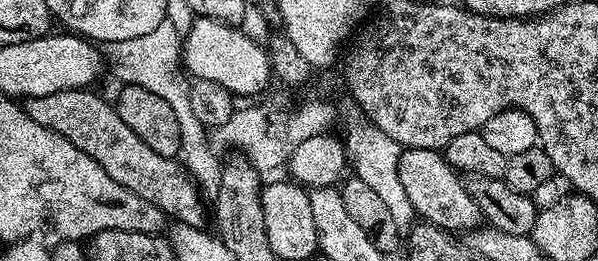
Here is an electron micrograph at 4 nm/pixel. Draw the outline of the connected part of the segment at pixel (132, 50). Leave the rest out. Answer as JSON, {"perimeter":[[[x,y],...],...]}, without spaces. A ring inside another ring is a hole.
{"perimeter":[[[164,19],[153,32],[146,33],[145,36],[106,43],[103,55],[119,83],[148,88],[149,92],[156,93],[173,109],[181,133],[181,148],[177,160],[194,179],[200,193],[204,197],[213,198],[220,190],[222,161],[211,147],[208,127],[197,120],[193,108],[190,107],[191,82],[181,71],[182,39],[182,33],[174,27],[173,22]]]}

